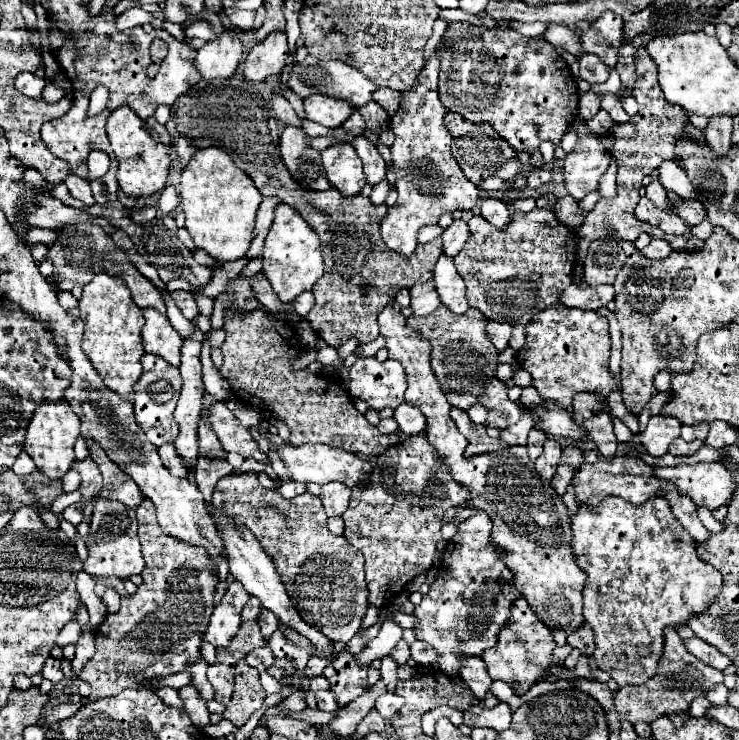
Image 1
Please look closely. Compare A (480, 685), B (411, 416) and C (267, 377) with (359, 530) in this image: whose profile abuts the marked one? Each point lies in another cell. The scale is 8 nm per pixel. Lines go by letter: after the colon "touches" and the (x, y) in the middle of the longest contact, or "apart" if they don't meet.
A: apart
B: touches (416, 434)
C: touches (387, 447)

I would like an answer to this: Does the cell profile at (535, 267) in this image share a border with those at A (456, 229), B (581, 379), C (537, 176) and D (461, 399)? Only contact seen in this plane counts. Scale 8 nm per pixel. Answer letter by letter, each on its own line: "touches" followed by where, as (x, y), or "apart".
A: touches (466, 241)
B: touches (541, 311)
C: apart
D: touches (480, 311)

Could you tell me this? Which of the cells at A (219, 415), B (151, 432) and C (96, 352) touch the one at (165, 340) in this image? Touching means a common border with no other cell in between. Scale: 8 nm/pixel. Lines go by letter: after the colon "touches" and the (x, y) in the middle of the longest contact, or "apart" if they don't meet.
A: apart
B: touches (170, 364)
C: touches (141, 330)

